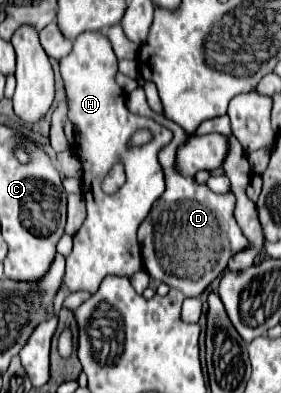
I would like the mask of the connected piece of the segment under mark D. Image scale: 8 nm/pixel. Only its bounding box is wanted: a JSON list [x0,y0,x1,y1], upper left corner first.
[126,89,248,297]

